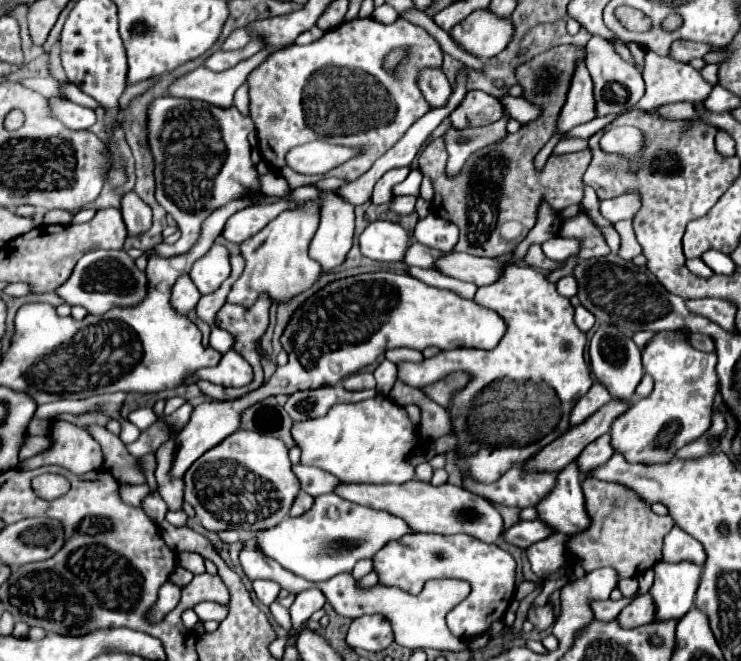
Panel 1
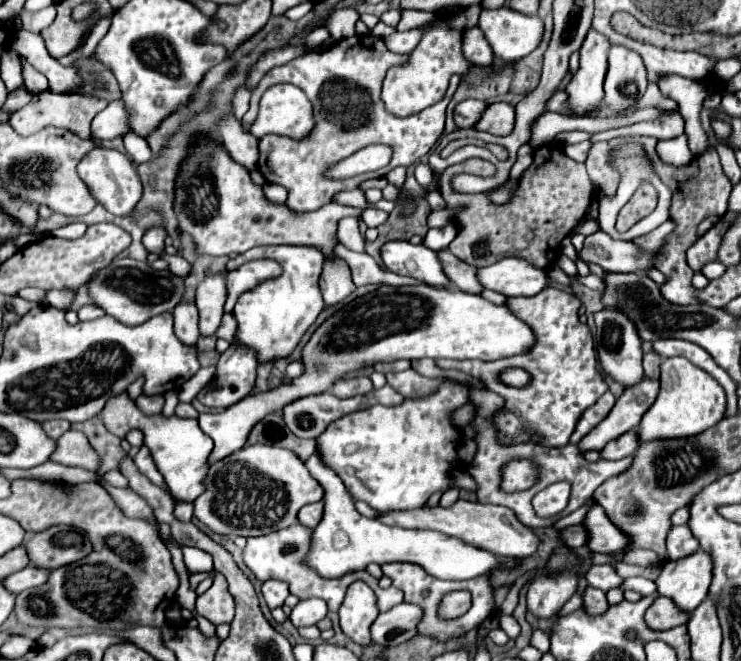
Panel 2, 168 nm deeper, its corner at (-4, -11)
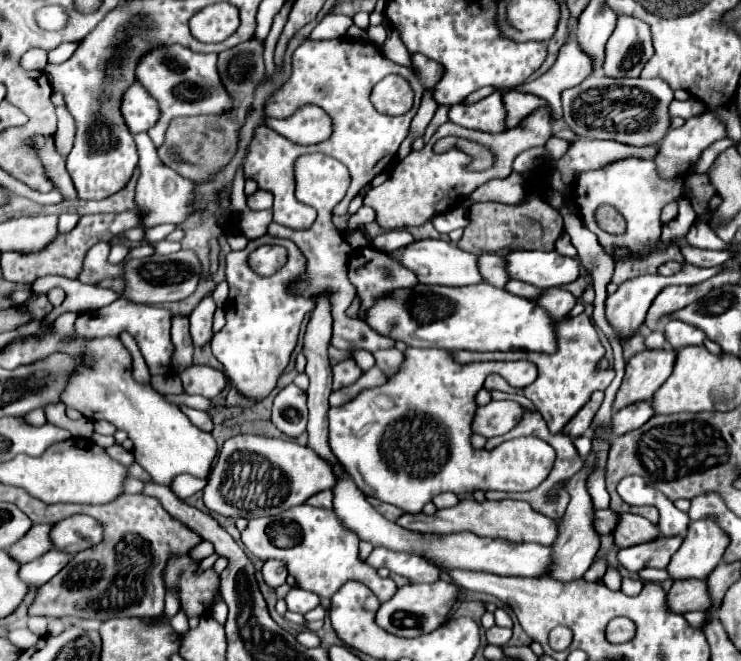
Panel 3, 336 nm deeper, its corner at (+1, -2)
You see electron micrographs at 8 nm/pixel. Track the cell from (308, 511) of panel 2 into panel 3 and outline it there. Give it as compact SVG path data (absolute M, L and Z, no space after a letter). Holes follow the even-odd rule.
M333 490L317 492L315 496L311 496L311 498L307 500L307 504L317 506L317 508L333 508Z

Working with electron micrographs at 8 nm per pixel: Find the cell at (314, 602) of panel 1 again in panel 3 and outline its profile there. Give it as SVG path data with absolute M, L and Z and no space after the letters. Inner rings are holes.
M299 586L291 588L285 596L285 602L287 602L287 608L291 612L299 612L299 614L305 614L309 610L313 610L317 604L319 604L319 596L309 592L309 590L301 590Z

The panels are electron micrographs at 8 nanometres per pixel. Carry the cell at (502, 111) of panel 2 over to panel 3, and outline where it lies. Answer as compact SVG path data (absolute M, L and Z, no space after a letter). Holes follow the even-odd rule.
M519 90L505 92L503 102L505 102L505 110L507 110L507 126L509 126L509 128L519 126L521 120L525 120L529 114L533 114L533 110L547 108L547 110L551 112L549 104L547 104L543 98L537 98L537 96L533 96L533 94L519 92Z

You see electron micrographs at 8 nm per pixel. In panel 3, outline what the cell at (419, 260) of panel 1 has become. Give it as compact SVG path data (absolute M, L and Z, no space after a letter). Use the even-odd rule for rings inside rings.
M487 254L487 256L479 256L479 268L481 274L485 278L485 282L497 286L497 288L505 288L505 284L511 280L509 274L505 274L505 258L497 256L497 254Z

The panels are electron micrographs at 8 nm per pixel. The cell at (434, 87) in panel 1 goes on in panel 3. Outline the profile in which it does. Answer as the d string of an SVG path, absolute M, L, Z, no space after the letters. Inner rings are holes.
M493 92L491 96L483 98L477 104L465 106L465 104L455 104L449 108L449 122L459 124L463 128L471 130L481 130L481 132L505 132L505 104L503 104L503 94Z

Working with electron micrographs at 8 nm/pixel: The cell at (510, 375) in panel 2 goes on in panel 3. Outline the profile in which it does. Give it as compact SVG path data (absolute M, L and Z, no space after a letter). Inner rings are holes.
M407 348L405 362L401 370L385 382L385 386L369 388L357 394L351 402L329 410L329 448L335 458L341 462L345 472L351 476L355 486L365 494L381 502L399 506L409 514L421 512L421 508L431 502L433 496L441 492L453 494L473 494L475 490L499 490L499 492L529 492L537 488L551 472L555 462L555 450L541 438L515 438L497 446L497 450L475 450L471 446L471 422L477 412L475 396L483 388L485 378L491 372L501 374L511 386L529 386L537 378L537 368L531 362L473 362L457 364L453 362L453 352L439 348ZM397 458L415 458L415 476L405 472L405 466L395 470L389 464L395 464Z

